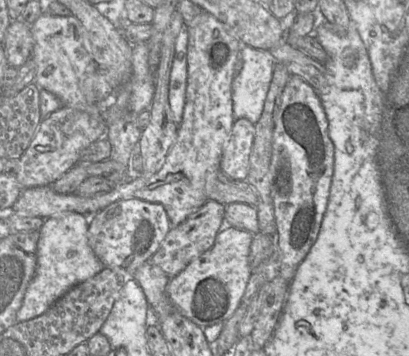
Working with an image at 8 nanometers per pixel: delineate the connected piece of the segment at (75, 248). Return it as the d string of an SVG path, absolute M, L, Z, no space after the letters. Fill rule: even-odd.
M69 211L44 219L43 225L38 230L35 274L17 312L18 322L30 320L45 313L68 290L105 268L88 242L89 218L90 216Z

